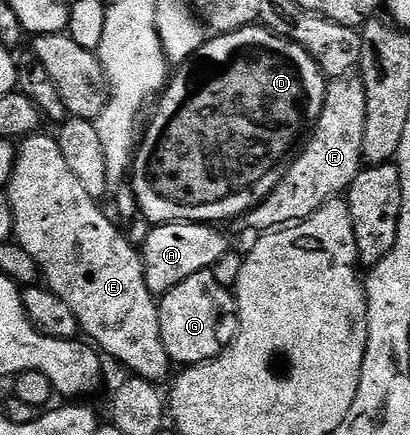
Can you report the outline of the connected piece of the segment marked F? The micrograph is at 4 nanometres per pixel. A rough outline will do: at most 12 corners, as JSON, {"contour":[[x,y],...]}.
{"contour":[[326,85],[323,112],[249,230],[310,218],[363,169],[367,92]]}

